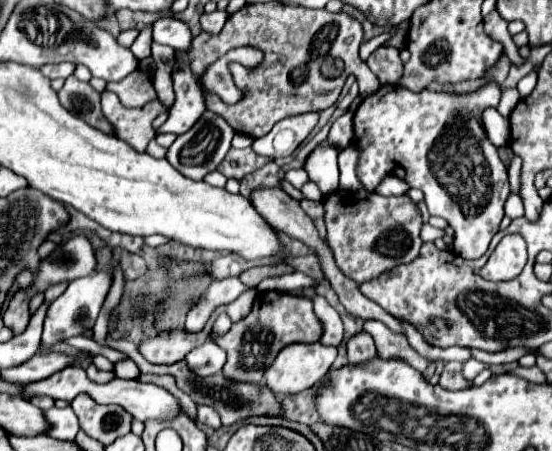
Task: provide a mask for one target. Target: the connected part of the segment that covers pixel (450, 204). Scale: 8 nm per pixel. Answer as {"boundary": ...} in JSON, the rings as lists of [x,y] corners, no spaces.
{"boundary":[[[490,83],[470,95],[432,93],[428,89],[412,93],[400,85],[382,85],[376,93],[364,97],[354,113],[354,145],[362,149],[358,161],[358,177],[368,191],[374,191],[384,175],[396,175],[424,193],[430,215],[442,217],[456,231],[454,253],[464,259],[478,259],[486,253],[490,239],[496,235],[504,217],[504,201],[508,197],[508,173],[498,157],[498,149],[488,141],[480,113],[484,107],[496,107],[500,87]]]}

